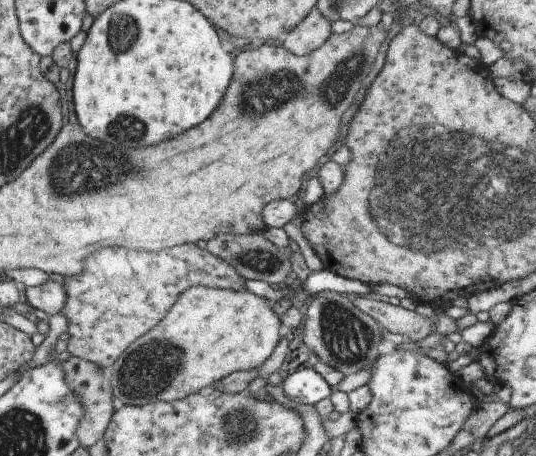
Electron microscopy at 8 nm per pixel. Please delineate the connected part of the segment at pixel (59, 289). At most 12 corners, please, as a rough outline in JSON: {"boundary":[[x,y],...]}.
{"boundary":[[50,279],[27,287],[32,307],[50,316],[62,314],[65,286]]}

